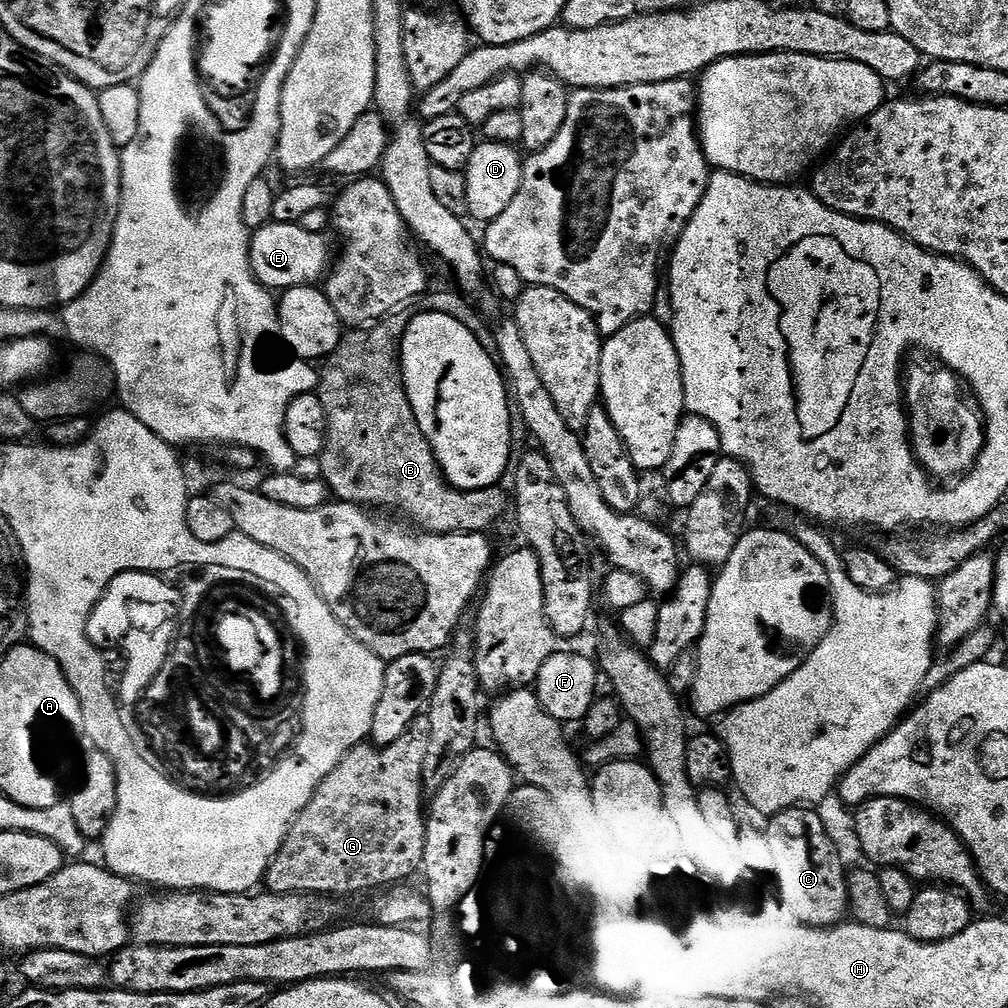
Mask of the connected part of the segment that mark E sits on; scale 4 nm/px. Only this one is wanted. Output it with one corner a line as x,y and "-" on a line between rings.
273,222
257,228
251,233
248,242
248,257
252,263
252,273
255,274
256,280
269,290
315,285
330,268
328,238
322,232
302,230
300,223
277,224

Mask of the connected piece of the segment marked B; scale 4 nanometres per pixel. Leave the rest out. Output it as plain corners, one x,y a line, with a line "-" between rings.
345,331
340,337
340,345
323,361
319,369
318,395
322,410
326,410
326,438
318,457
318,465
320,464
321,472
319,475
328,485
329,493
337,501
346,504
378,504
382,508
397,508
402,515
413,520
411,523
417,529
434,532
437,536
445,536
451,532
487,533
488,527
507,508
509,511
509,493
504,493
500,486
464,492
445,480
430,442
426,434
422,434
418,418
414,418
410,398
404,392
404,371
400,368
397,349
364,348
364,336
360,332
363,331

